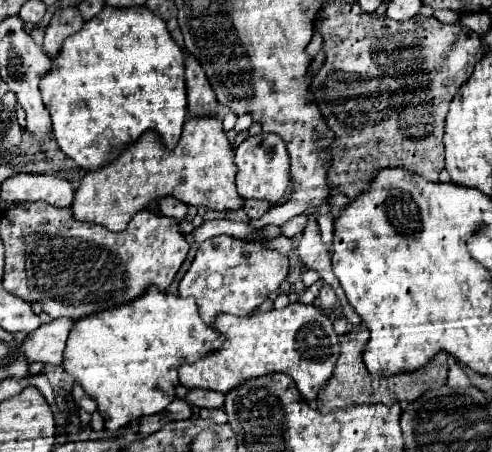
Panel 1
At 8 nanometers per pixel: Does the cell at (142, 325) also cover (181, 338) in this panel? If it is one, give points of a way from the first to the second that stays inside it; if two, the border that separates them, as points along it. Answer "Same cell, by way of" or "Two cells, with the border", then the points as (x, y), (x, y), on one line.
Same cell, by way of (162, 335)

